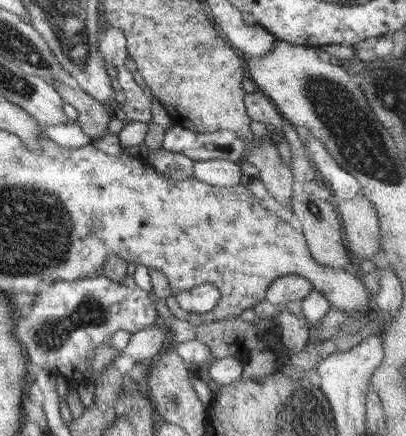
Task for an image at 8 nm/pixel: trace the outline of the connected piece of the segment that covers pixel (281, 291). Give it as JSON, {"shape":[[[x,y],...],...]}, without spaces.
{"shape":[[[293,274],[281,276],[274,280],[267,290],[266,299],[277,306],[299,302],[313,292],[313,285],[307,279]]]}

